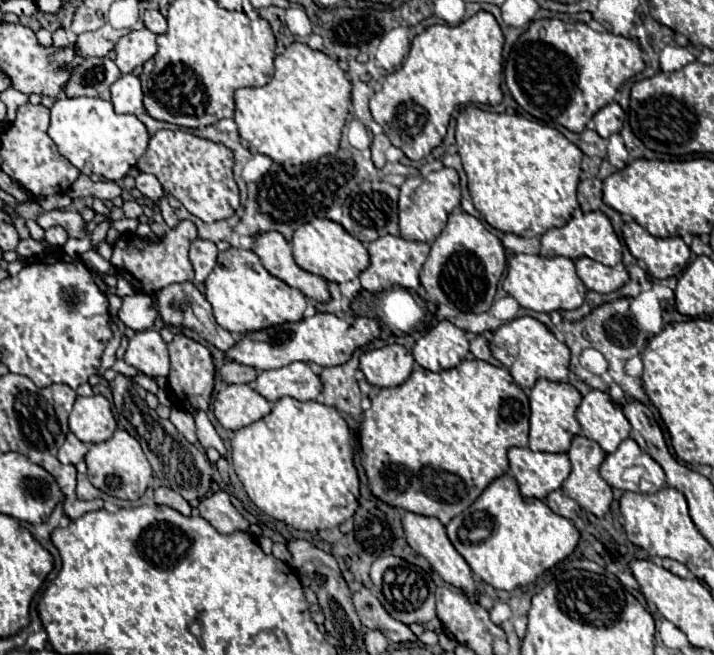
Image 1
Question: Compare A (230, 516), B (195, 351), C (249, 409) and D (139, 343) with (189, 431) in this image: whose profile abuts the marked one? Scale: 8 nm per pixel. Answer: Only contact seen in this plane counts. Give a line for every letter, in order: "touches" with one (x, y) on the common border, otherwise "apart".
A: apart
B: touches (183, 406)
C: apart
D: apart

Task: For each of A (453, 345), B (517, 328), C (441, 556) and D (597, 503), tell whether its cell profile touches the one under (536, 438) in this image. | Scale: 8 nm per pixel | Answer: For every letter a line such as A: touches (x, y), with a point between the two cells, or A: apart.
A: apart
B: touches (549, 380)
C: apart
D: touches (571, 441)

